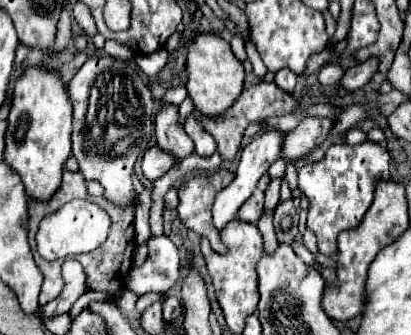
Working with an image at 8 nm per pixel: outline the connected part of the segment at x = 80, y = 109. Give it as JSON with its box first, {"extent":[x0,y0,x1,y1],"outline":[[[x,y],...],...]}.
{"extent":[69,55,153,205],"outline":[[[109,55],[89,57],[69,81],[73,103],[73,155],[87,181],[95,179],[105,187],[105,197],[125,205],[133,193],[131,169],[139,155],[149,147],[153,135],[153,95],[137,73],[135,63],[119,61]]]}

